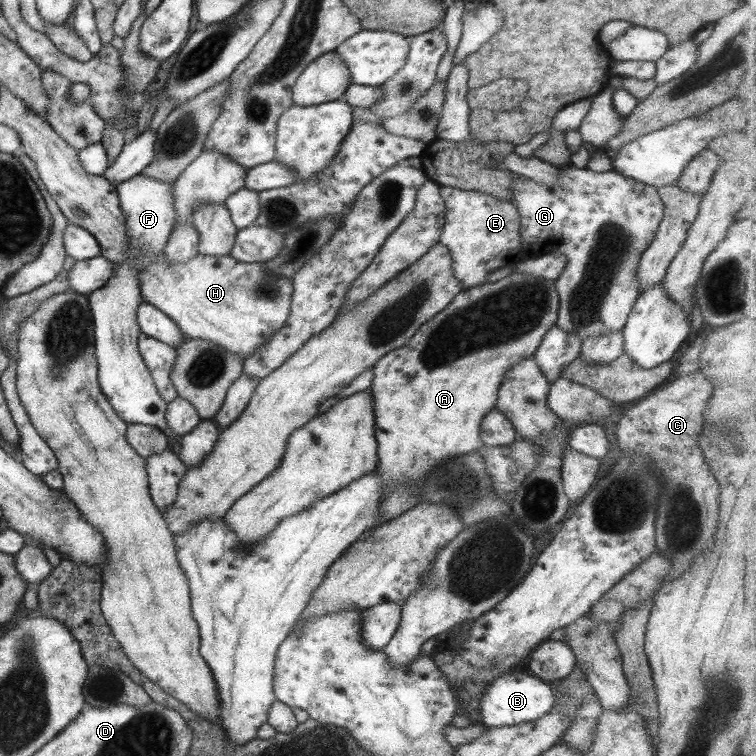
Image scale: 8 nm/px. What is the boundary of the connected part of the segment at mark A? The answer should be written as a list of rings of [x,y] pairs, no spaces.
[[[512,272],[503,277],[499,281],[491,283],[482,282],[475,287],[461,289],[454,299],[433,318],[430,318],[426,324],[422,324],[417,332],[405,343],[401,348],[394,348],[391,352],[386,352],[377,362],[370,368],[372,374],[371,384],[368,391],[371,393],[372,413],[374,416],[374,437],[377,443],[376,457],[378,477],[380,478],[380,499],[378,500],[378,519],[374,524],[375,527],[393,520],[402,512],[409,510],[413,505],[418,504],[420,496],[416,493],[420,482],[432,471],[434,466],[443,464],[450,458],[476,452],[483,445],[481,442],[479,431],[480,422],[485,413],[493,409],[496,403],[496,396],[501,377],[509,366],[516,363],[519,359],[528,357],[535,352],[537,345],[541,342],[543,335],[555,325],[558,315],[558,296],[553,280],[543,280],[530,276],[530,274],[519,274]]]

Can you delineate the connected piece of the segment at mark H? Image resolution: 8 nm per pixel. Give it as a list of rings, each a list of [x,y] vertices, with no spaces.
[[[161,253],[159,256],[155,256],[153,264],[147,264],[145,268],[138,272],[138,283],[142,300],[167,315],[177,325],[177,328],[182,331],[182,334],[186,339],[201,339],[218,344],[226,351],[240,356],[242,362],[246,359],[246,356],[252,355],[261,344],[263,344],[269,337],[273,336],[274,332],[285,322],[285,319],[289,314],[289,305],[292,295],[292,282],[288,278],[268,274],[268,272],[263,269],[263,264],[261,263],[241,263],[231,259],[228,255],[199,256],[199,254],[197,254],[194,258],[191,258],[191,260],[185,260],[185,262],[181,262],[181,264],[167,264],[165,262],[165,254]]]

